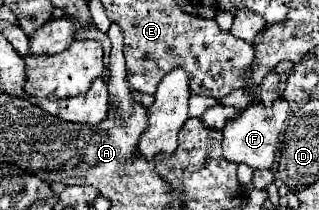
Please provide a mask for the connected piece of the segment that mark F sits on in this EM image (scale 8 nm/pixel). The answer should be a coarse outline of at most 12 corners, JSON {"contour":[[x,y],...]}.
{"contour":[[289,102],[245,108],[227,122],[223,158],[271,168]]}

